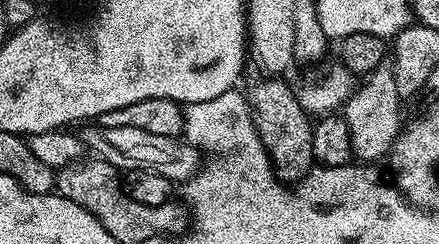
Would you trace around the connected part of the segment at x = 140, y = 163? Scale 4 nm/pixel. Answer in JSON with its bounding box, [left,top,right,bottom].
[78,123,202,183]

